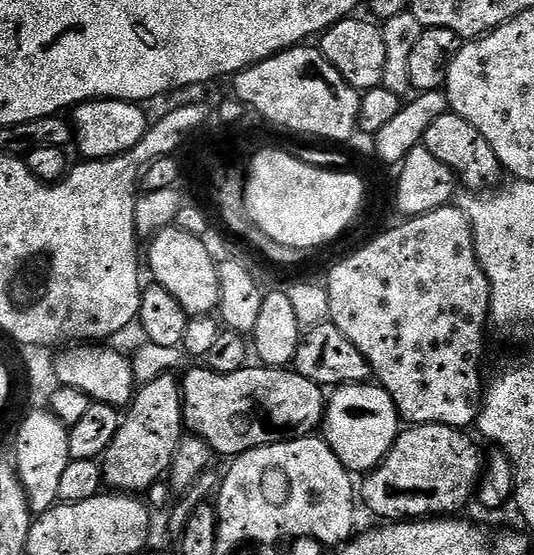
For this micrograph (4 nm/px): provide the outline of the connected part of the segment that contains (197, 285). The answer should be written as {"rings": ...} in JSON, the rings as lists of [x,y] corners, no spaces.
{"rings":[[[178,225],[164,228],[151,236],[146,247],[146,267],[152,270],[157,284],[174,293],[174,301],[182,305],[189,316],[212,315],[220,306],[220,268],[217,260],[212,260],[205,240],[198,235],[186,233]]]}

